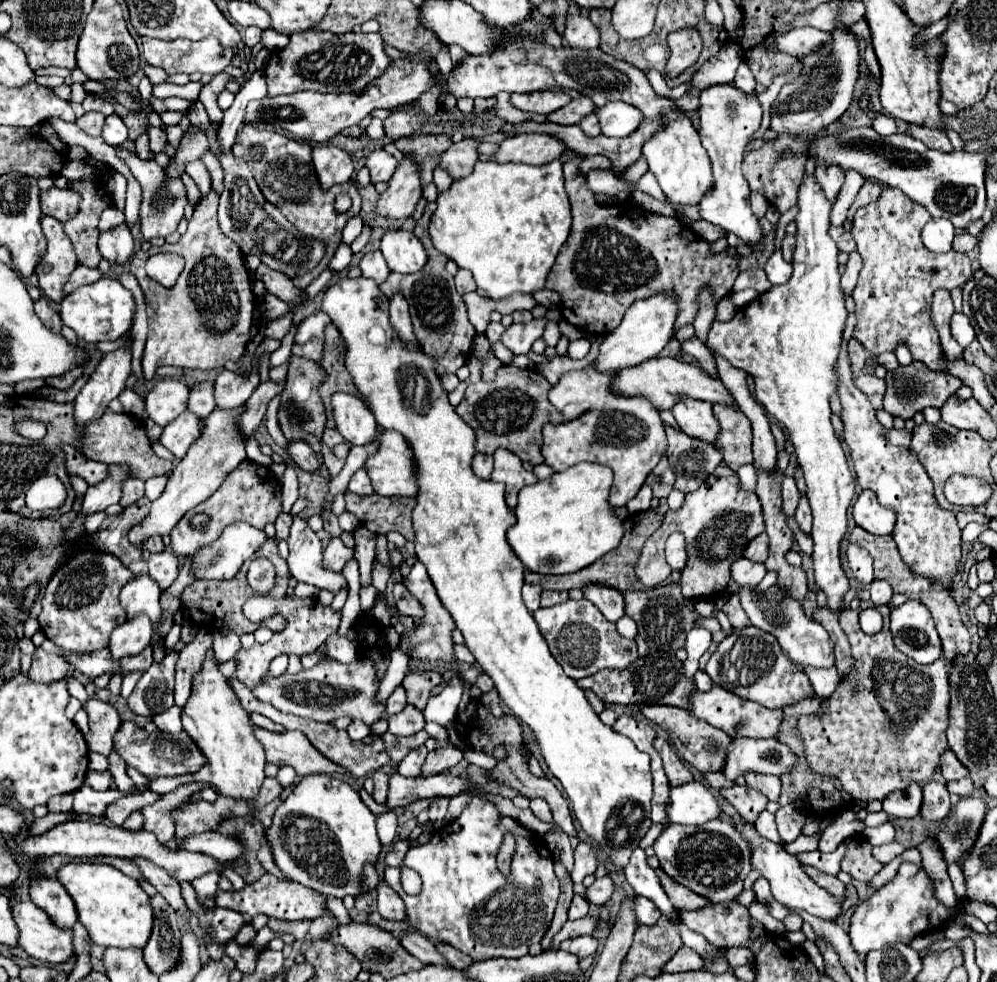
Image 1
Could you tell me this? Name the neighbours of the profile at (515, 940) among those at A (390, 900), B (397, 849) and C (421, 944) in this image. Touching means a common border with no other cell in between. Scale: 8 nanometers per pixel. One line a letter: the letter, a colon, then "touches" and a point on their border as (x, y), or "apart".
A: touches (399, 896)
B: touches (405, 856)
C: touches (426, 936)

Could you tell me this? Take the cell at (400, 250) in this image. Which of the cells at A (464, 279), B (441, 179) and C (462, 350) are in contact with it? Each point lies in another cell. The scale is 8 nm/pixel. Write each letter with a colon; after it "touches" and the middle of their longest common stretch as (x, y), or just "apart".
A: apart
B: apart
C: touches (425, 263)

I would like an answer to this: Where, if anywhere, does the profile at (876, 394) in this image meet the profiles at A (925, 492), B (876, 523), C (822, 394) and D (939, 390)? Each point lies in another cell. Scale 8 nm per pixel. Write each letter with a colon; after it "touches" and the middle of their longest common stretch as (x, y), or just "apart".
A: touches (863, 394)
B: apart
C: apart
D: touches (884, 394)

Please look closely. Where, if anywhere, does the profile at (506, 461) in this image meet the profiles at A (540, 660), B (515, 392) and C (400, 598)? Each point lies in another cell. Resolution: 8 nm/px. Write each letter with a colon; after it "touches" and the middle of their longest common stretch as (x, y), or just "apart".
A: touches (504, 493)
B: touches (510, 453)
C: apart

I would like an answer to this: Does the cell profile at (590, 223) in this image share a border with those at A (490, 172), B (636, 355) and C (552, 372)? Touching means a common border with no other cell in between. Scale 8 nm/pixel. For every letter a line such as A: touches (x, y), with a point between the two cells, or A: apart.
A: touches (570, 226)
B: touches (651, 297)
C: touches (595, 334)

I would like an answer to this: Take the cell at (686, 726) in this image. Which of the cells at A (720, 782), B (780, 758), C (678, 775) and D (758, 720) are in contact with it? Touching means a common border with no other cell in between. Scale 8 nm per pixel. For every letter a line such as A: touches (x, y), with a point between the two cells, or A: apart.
A: touches (713, 771)
B: touches (726, 755)
C: touches (677, 753)
D: touches (710, 724)

